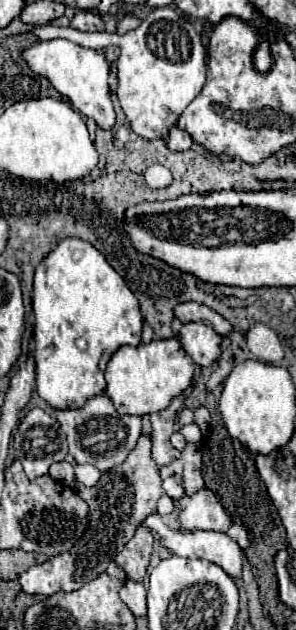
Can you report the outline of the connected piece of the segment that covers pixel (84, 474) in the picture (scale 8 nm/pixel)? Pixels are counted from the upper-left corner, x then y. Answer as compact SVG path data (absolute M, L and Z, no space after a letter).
M76 464L76 480L84 486L94 486L100 480L100 472L92 464Z

